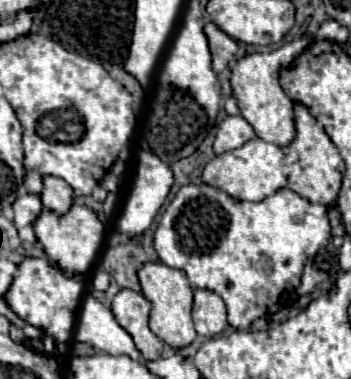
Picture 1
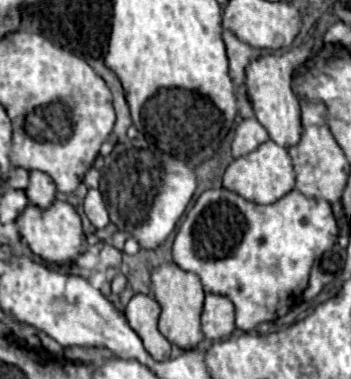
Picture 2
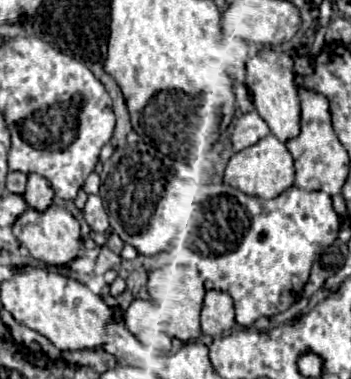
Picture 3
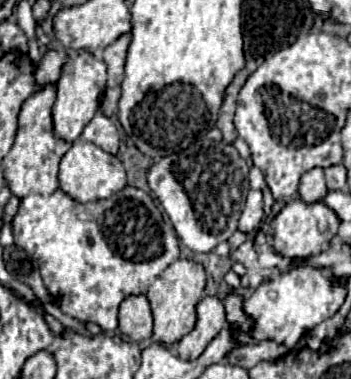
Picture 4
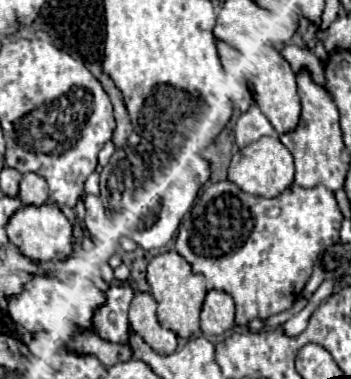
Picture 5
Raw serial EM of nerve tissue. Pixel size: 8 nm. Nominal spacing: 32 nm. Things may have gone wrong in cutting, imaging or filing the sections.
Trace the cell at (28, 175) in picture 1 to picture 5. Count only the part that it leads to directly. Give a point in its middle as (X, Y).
(9, 182)

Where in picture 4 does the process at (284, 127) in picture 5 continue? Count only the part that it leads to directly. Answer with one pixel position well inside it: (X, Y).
(82, 78)

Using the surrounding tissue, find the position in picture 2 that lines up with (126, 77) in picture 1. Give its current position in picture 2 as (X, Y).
(106, 71)

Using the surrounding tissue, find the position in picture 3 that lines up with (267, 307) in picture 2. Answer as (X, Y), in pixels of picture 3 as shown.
(268, 302)

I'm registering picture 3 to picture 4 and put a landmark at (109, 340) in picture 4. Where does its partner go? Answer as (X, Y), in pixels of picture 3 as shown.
(242, 335)

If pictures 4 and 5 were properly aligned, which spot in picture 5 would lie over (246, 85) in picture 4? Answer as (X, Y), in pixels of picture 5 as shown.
(101, 90)

